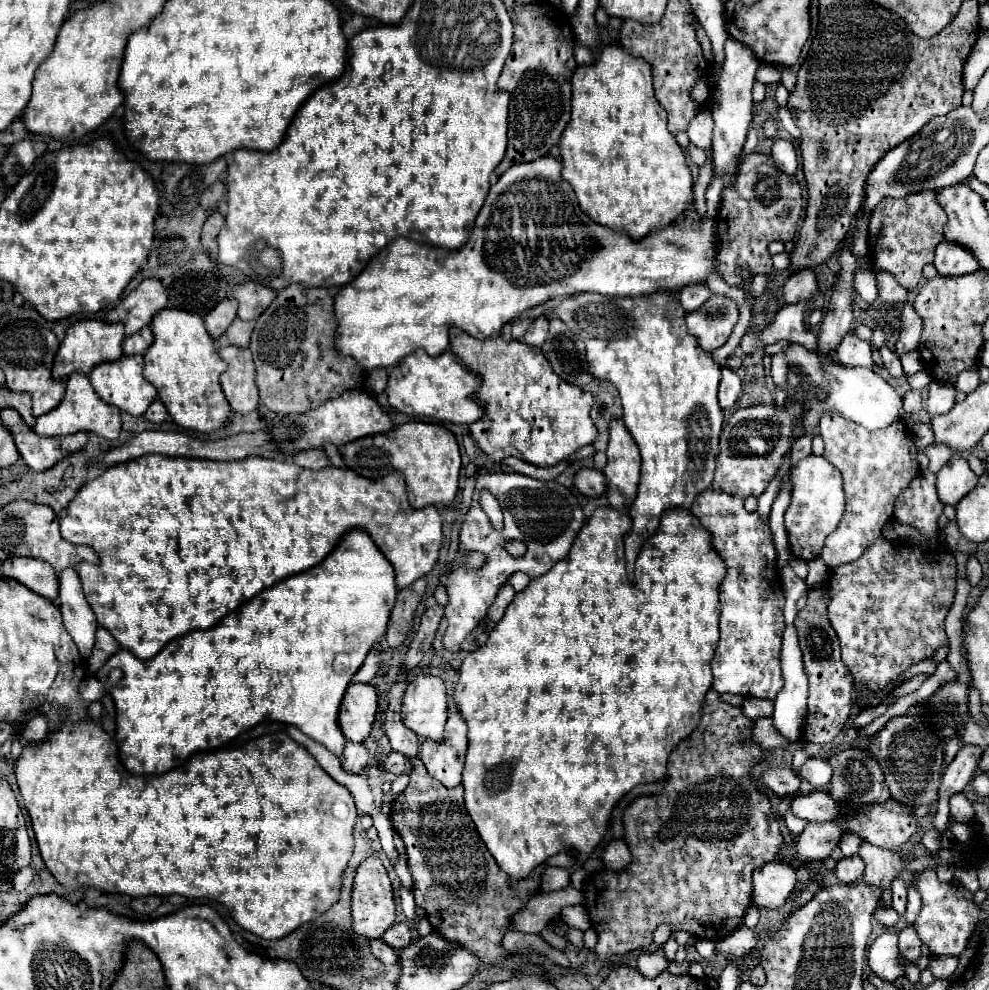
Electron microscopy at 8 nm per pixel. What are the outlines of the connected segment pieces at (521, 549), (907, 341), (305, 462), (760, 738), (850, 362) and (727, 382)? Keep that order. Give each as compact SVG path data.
M504 541L504 549L506 549L508 555L512 555L512 557L524 557L524 553L526 553L526 543L522 543L522 541Z
M904 303L902 305L902 317L906 319L904 325L902 325L902 331L900 331L900 337L898 337L898 343L896 343L896 353L898 355L904 355L904 353L910 353L918 347L918 339L920 339L920 317L914 315L914 307L912 303Z
M310 449L310 451L304 451L304 453L298 453L294 457L294 463L298 467L304 467L304 469L320 469L320 467L326 467L330 465L326 453L322 449Z
M758 719L754 723L754 729L752 729L752 739L764 747L764 749L774 749L774 747L786 747L790 741L784 741L780 737L780 733L776 733L776 727L772 725L772 719Z
M846 335L842 339L844 343L840 343L836 359L846 365L846 367L874 367L872 361L872 347L868 341L856 337L856 335Z
M728 367L722 369L722 381L720 381L720 389L718 389L718 401L722 409L732 409L738 401L738 393L740 393L742 385L740 385L740 377L730 371Z

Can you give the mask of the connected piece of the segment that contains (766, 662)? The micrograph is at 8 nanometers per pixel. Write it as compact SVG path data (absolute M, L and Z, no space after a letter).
M706 489L700 493L692 505L692 513L702 521L700 525L710 531L712 545L726 563L726 575L720 583L720 643L712 659L712 687L718 693L774 701L784 685L780 673L784 591L776 569L770 523L760 519L756 511L748 513L744 509L744 499L732 497L720 489Z

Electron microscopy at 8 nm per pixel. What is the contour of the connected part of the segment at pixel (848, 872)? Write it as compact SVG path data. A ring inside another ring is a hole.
M860 855L844 857L836 863L836 877L840 883L856 883L860 881L862 873L864 873L864 861L860 859Z

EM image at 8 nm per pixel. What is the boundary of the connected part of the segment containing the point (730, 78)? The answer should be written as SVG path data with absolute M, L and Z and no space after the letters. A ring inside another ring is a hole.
M728 39L726 41L726 61L720 79L714 85L712 93L712 117L714 117L714 139L712 139L712 159L714 159L714 179L706 191L708 199L708 217L716 217L718 205L720 205L720 193L724 187L732 185L738 169L736 157L742 151L742 145L746 141L752 115L754 115L754 105L752 105L752 83L754 83L754 73L758 69L758 61L752 57L752 51L748 47L738 45L738 41Z

